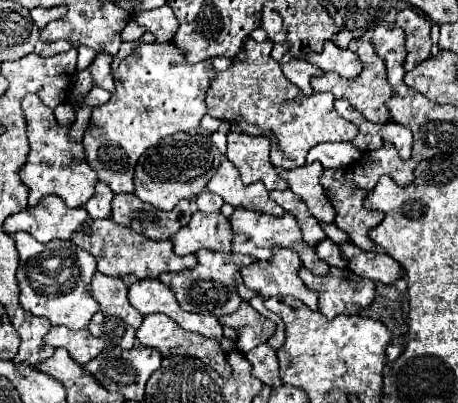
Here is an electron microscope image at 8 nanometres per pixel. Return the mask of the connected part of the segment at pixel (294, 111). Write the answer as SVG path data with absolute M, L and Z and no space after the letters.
M246 39L242 53L234 59L234 63L230 65L230 69L218 73L214 77L214 81L208 87L206 93L206 107L208 107L208 115L212 115L214 119L222 119L228 121L234 129L248 133L248 135L264 135L264 137L272 137L274 145L270 151L270 161L276 167L282 169L292 169L292 167L300 167L306 163L306 155L308 151L324 141L352 141L358 135L358 127L346 119L342 119L336 109L334 109L334 95L332 93L312 93L310 97L306 97L294 83L290 83L280 65L272 59L270 51L272 51L274 43L266 41L266 43L256 43L254 39Z

